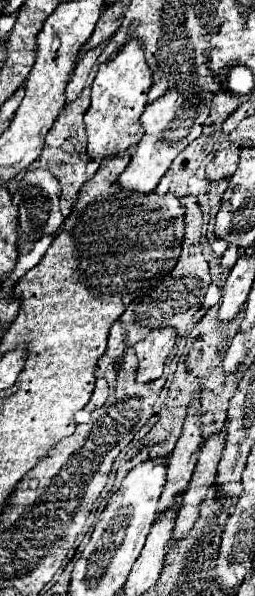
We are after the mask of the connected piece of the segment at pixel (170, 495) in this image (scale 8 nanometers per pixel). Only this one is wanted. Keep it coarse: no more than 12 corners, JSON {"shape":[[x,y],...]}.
{"shape":[[199,397],[167,465],[157,515],[181,497],[201,447]]}

